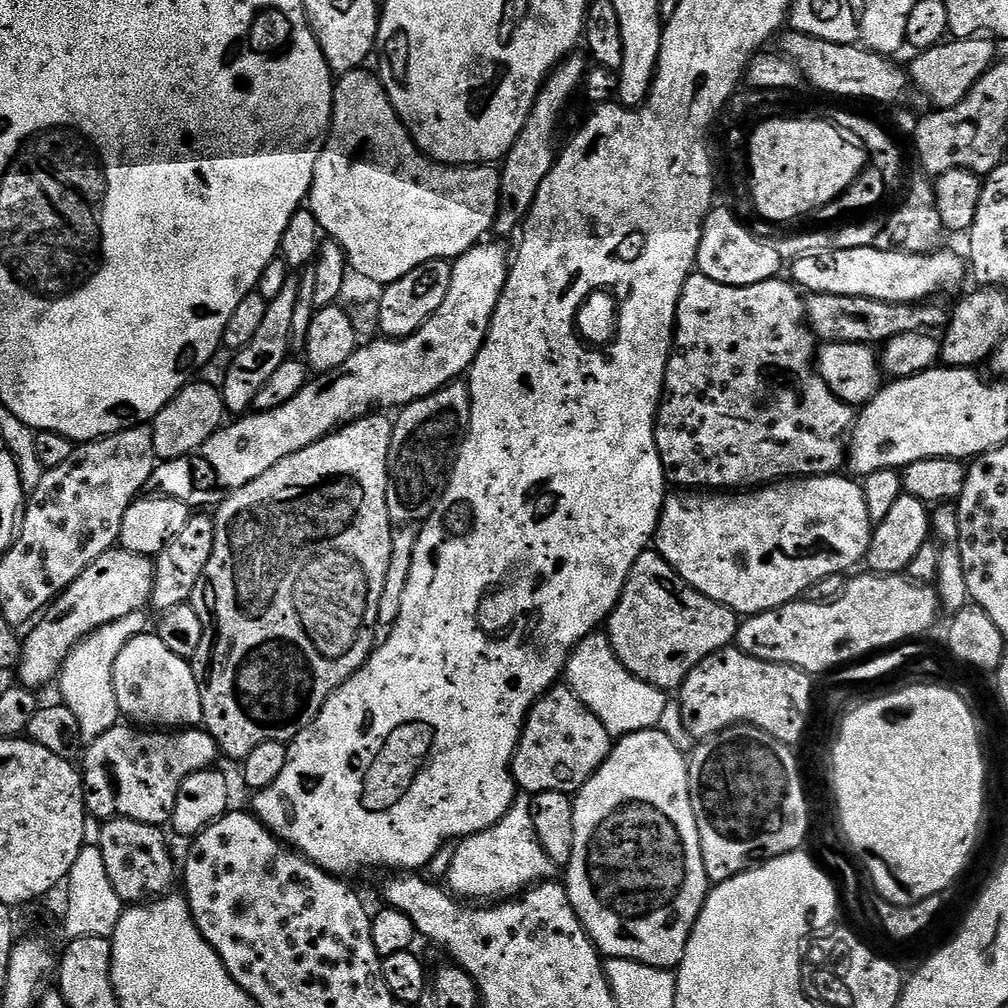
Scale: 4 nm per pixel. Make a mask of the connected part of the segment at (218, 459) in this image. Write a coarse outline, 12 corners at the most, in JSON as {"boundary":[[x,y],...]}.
{"boundary":[[452,264],[414,335],[376,338],[286,406],[157,463],[147,491],[219,505],[375,404],[399,410],[472,367],[510,267]]}

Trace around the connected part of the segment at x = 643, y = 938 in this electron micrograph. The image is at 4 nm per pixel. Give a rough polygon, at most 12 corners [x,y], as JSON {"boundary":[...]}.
{"boundary":[[631,732],[574,796],[568,897],[679,969],[710,891],[685,753]]}

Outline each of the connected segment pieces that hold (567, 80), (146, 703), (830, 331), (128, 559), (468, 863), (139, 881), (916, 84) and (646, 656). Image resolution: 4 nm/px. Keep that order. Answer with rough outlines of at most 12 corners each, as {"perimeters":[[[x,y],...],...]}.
{"perimeters":[[[557,64],[499,169],[495,235],[527,220],[556,165],[556,131],[585,75]],[[155,634],[114,662],[121,717],[203,725],[196,673]],[[809,295],[811,331],[833,344],[883,346],[943,329],[940,302]],[[119,546],[86,566],[23,637],[41,690],[91,632],[149,607],[153,557]],[[532,796],[455,845],[447,891],[500,902],[549,879]],[[125,816],[99,825],[102,858],[125,905],[173,891],[165,829]],[[988,38],[916,52],[911,87],[956,108],[997,63]],[[649,550],[606,635],[630,674],[676,690],[735,641],[737,613]]]}

